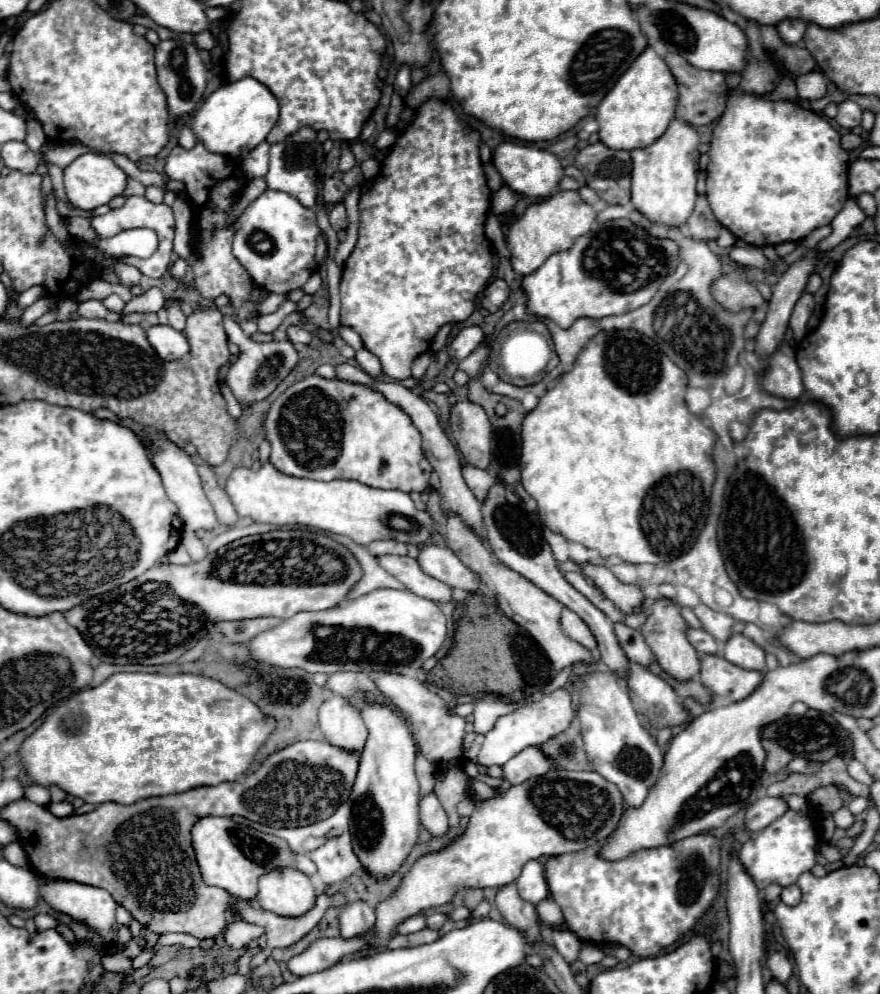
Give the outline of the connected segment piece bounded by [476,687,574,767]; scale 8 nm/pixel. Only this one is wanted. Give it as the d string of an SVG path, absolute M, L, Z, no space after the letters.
M560 687L556 691L544 691L534 701L514 709L512 713L500 717L496 721L496 727L486 733L484 745L482 745L476 761L486 767L504 765L508 759L516 757L522 749L530 747L530 745L542 745L550 737L556 737L558 733L566 731L570 727L572 719L574 719L574 707L572 707L570 693L564 687Z

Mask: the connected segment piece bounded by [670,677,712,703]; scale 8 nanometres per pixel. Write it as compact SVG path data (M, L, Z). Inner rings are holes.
M670 677L670 681L672 681L670 685L674 685L674 689L678 689L680 697L694 697L700 703L708 703L712 699L712 693L702 683L698 683L698 681L692 681L692 679L678 681L674 677Z

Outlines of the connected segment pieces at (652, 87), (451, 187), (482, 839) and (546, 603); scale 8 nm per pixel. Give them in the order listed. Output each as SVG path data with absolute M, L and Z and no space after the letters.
M646 47L626 73L614 83L610 93L596 107L596 121L600 125L600 141L610 149L636 149L652 145L676 117L674 113L674 75L652 47Z
M426 101L418 111L412 121L412 125L402 131L398 141L394 143L390 155L386 157L382 171L374 179L372 189L360 197L358 209L360 209L360 231L358 231L358 243L348 261L344 263L344 273L342 273L342 283L340 283L340 301L342 301L342 325L348 325L356 329L362 335L364 347L374 353L380 363L382 371L394 379L406 379L410 377L410 365L412 361L424 353L430 347L430 341L434 339L438 327L444 323L458 323L466 321L472 311L474 311L474 297L476 293L486 285L490 273L492 273L492 259L490 259L490 243L484 235L484 221L486 221L486 211L488 211L488 199L490 199L490 189L486 185L486 177L482 171L480 155L478 155L478 133L468 129L452 111L450 103L446 101Z
M556 769L546 777L512 785L508 791L488 801L476 803L468 829L450 847L440 853L420 857L402 879L400 889L376 907L376 935L368 939L318 939L302 955L296 955L288 967L304 977L332 967L344 955L354 955L368 945L386 945L396 927L424 909L444 905L460 887L504 887L520 877L522 867L540 857L574 853L608 837L622 821L622 793L596 771Z
M448 513L446 543L462 559L464 565L474 569L482 577L484 585L496 595L500 609L512 621L516 621L520 627L524 627L540 643L540 647L548 653L548 657L550 657L550 661L552 661L552 665L556 669L564 669L564 667L572 665L572 663L590 663L594 659L600 661L600 657L594 655L592 651L582 649L582 645L574 645L574 641L570 641L568 637L562 637L562 631L560 631L560 625L558 625L562 603L556 601L554 597L550 597L548 593L544 593L542 589L538 589L532 581L528 581L520 573L516 573L510 567L502 565L502 561L498 561L494 557L494 553L484 543L484 539L478 533L474 533L470 527L466 527L464 519L458 513Z

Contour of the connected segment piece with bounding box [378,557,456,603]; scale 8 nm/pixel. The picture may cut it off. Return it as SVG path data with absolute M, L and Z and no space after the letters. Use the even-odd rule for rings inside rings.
M378 557L378 559L382 561L382 567L394 573L394 577L398 577L412 593L436 603L456 603L452 587L426 575L416 559L412 557Z

